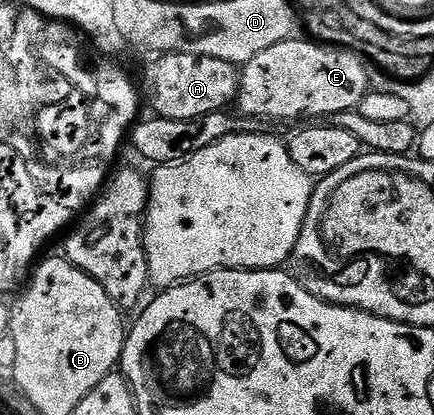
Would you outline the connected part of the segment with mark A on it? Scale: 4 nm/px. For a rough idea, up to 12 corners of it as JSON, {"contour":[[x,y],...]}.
{"contour":[[161,53],[139,91],[162,119],[191,121],[237,98],[238,68]]}

